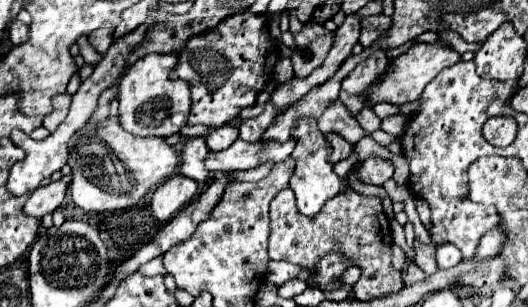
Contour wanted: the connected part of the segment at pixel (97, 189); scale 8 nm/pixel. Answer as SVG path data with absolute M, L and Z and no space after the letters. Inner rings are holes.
M111 101L111 113L105 123L85 125L69 141L69 167L73 171L71 197L83 211L117 211L139 203L153 187L161 185L179 167L177 147L161 137L133 137L117 121L117 101Z

